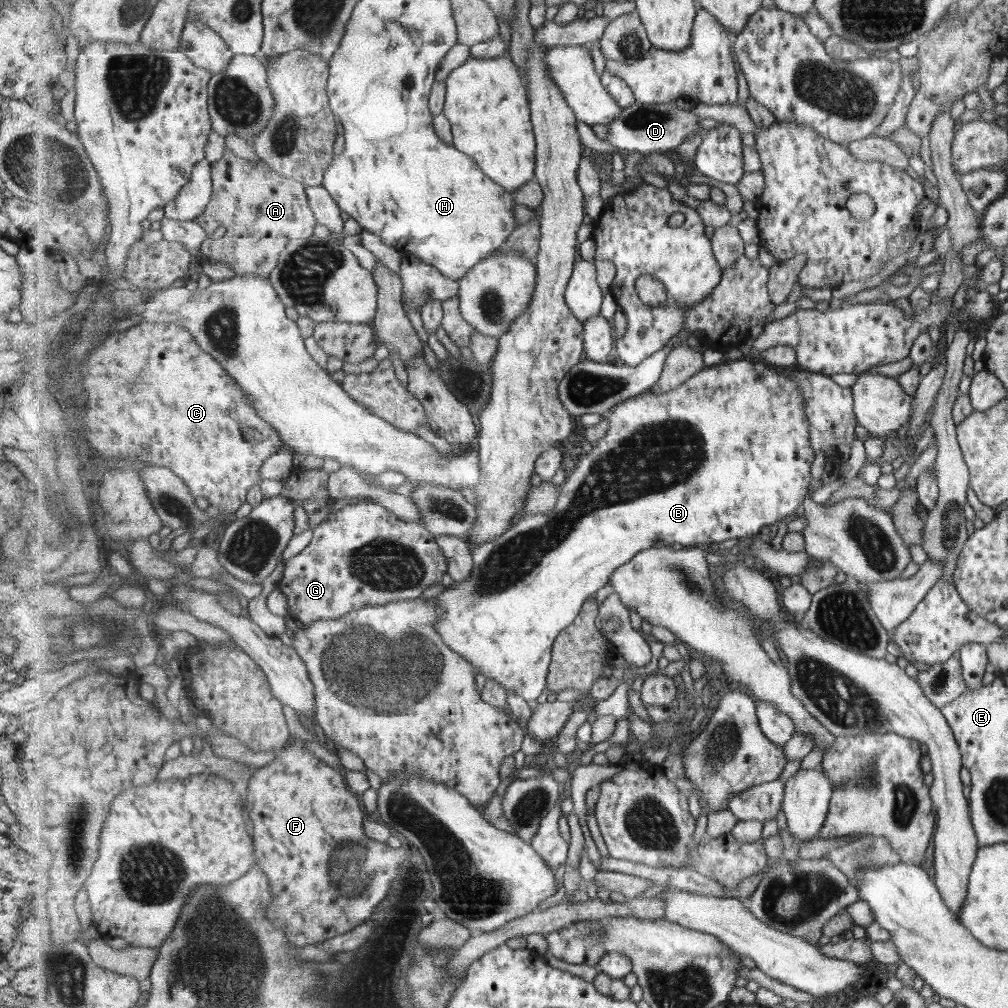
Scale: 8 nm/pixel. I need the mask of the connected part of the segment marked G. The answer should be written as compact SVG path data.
M363 499L358 503L345 506L341 510L329 513L327 519L319 523L313 529L313 537L307 547L299 554L291 557L284 563L284 577L278 582L277 588L287 595L290 617L307 625L319 620L335 620L339 616L347 615L351 612L360 610L368 605L390 604L398 601L419 599L419 596L433 584L440 584L443 576L448 575L449 560L445 556L444 550L439 546L436 536L425 526L417 522L404 521L398 514L391 509L385 508L379 502Z

